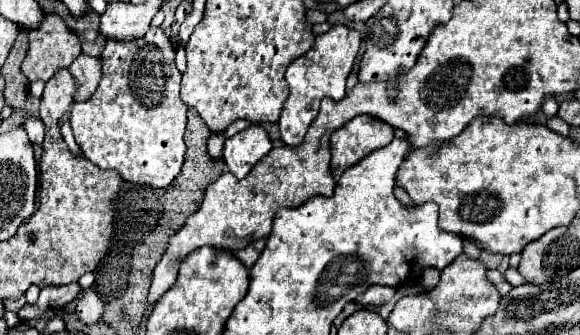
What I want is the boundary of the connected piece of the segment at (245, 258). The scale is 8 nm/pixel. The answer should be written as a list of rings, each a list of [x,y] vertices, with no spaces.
[[[254,240],[254,242],[250,242],[246,248],[242,248],[240,252],[236,252],[236,256],[240,258],[240,262],[246,266],[246,268],[252,268],[254,266],[254,262],[258,260],[258,254],[260,254],[260,250],[264,248],[264,240]]]

